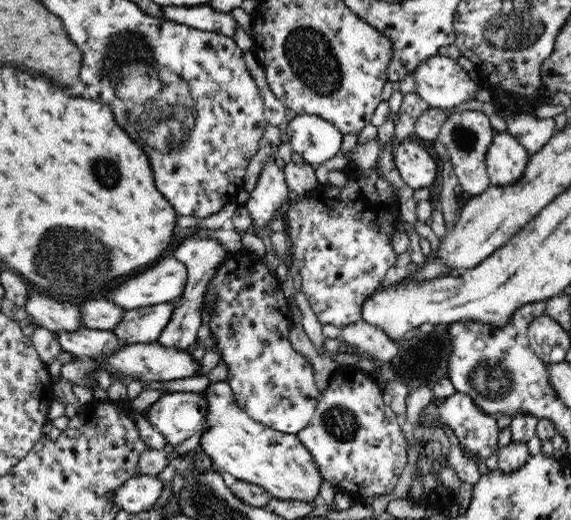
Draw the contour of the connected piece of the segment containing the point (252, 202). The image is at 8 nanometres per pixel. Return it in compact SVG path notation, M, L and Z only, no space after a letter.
M271 157L262 169L257 185L250 192L244 204L247 207L253 226L265 225L275 217L279 217L289 205L294 194L287 185L283 169Z

